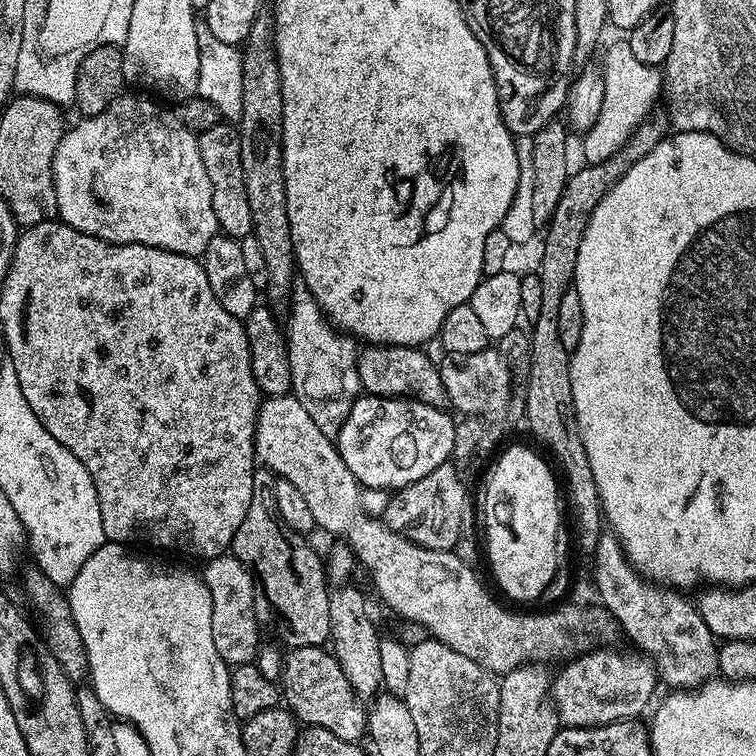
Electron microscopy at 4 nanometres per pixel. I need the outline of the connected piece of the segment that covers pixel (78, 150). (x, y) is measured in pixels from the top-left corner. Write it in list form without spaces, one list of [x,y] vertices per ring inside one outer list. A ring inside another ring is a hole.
[[[125,93],[117,96],[98,114],[83,117],[79,121],[81,124],[76,124],[73,128],[71,125],[65,131],[64,137],[58,142],[58,146],[54,150],[50,173],[50,187],[56,196],[56,216],[74,230],[78,230],[82,234],[90,234],[94,238],[102,238],[111,244],[141,244],[142,246],[154,246],[162,250],[177,252],[180,256],[199,257],[207,250],[208,243],[218,236],[218,229],[212,210],[210,176],[206,174],[206,168],[202,166],[202,158],[196,145],[197,137],[195,133],[186,130],[183,119],[177,113],[171,115],[166,109],[150,101],[153,99],[149,97],[130,94]]]

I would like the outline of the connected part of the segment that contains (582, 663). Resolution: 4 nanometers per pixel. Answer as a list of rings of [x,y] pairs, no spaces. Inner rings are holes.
[[[588,652],[566,665],[550,684],[559,723],[569,728],[597,728],[619,720],[640,718],[644,707],[653,703],[652,695],[658,685],[657,665],[644,656],[636,652]]]

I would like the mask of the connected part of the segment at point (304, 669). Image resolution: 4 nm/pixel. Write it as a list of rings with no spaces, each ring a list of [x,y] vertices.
[[[320,646],[292,648],[283,653],[283,664],[278,677],[278,688],[287,711],[291,712],[301,725],[325,728],[338,738],[360,742],[365,739],[365,709],[352,691],[346,674],[331,651]]]

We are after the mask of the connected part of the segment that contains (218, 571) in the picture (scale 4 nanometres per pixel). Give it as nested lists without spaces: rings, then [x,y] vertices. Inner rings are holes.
[[[231,554],[216,556],[203,565],[200,572],[211,596],[211,638],[219,656],[229,664],[251,663],[259,653],[258,626],[254,618],[255,577],[239,559]]]

